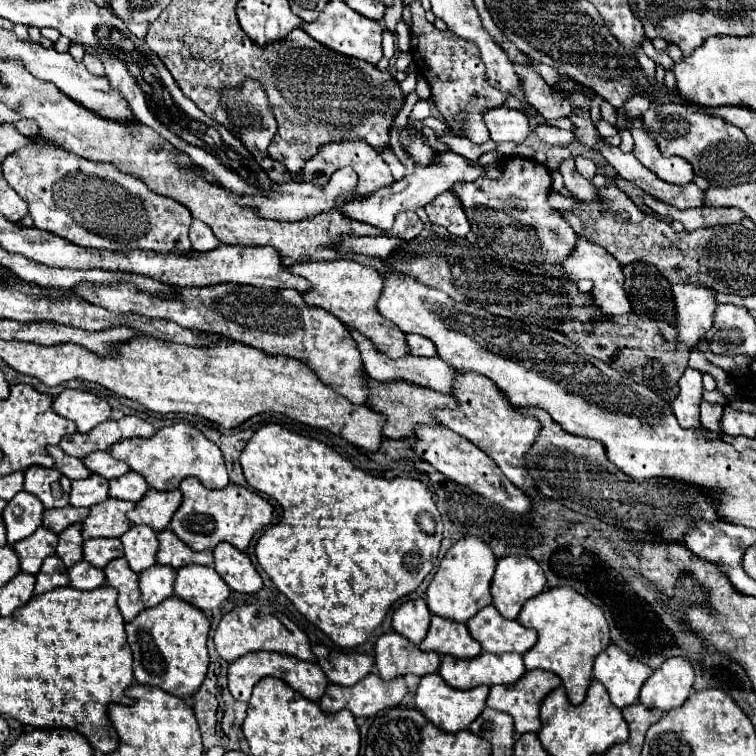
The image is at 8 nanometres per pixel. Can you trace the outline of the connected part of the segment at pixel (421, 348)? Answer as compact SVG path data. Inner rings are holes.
M408 335L408 345L410 345L410 353L412 355L420 355L420 357L434 357L436 355L436 345L432 345L432 341L428 341L428 337L420 337L420 335Z

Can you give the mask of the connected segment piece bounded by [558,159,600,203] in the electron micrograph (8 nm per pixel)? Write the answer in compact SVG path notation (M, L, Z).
M566 159L560 169L558 169L564 177L564 185L568 187L568 191L582 203L592 203L592 201L600 201L600 193L598 187L594 187L588 179L584 179L576 167L574 167L574 159Z

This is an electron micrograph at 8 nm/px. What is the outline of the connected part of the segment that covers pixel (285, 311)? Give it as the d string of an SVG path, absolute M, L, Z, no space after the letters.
M80 283L70 293L78 293L86 301L100 305L100 307L114 311L114 313L140 313L140 315L154 317L154 319L170 319L170 321L174 321L182 327L188 327L188 329L224 335L232 341L250 345L250 347L260 349L268 355L286 355L286 357L300 359L310 369L314 369L318 373L318 377L328 387L332 387L336 393L344 395L346 399L350 399L356 405L362 405L362 403L366 405L370 389L368 389L368 377L364 373L360 351L356 349L356 341L352 339L348 329L336 317L332 317L328 311L324 311L320 307L306 305L302 293L296 289L258 289L258 287L250 287L250 285L212 285L212 287L198 287L198 289L178 289L176 297L160 299L160 297L152 297L146 293L138 293L132 285L126 285L126 283L100 285L100 287Z

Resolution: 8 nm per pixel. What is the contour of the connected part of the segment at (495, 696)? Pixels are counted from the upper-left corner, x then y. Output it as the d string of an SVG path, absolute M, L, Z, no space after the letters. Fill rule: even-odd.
M534 669L534 671L526 671L516 683L512 685L494 685L490 687L490 695L488 695L488 701L486 705L490 709L496 709L496 711L502 711L502 713L508 713L514 717L514 729L516 733L538 733L542 723L540 723L540 703L542 699L556 687L560 687L562 681L558 675L550 673L550 671L544 671L544 669Z

